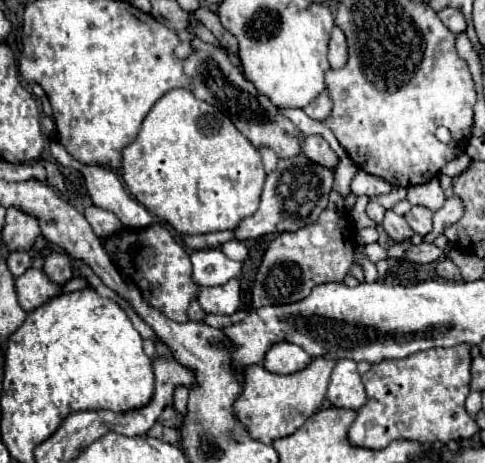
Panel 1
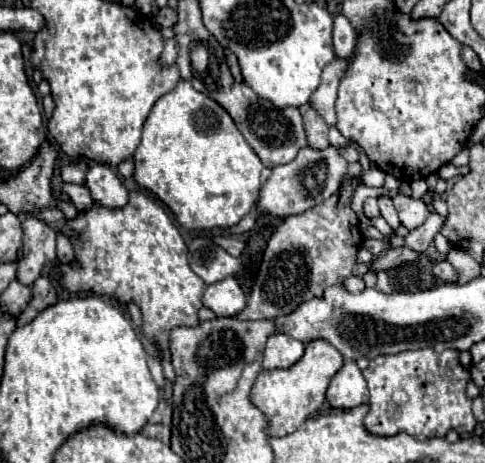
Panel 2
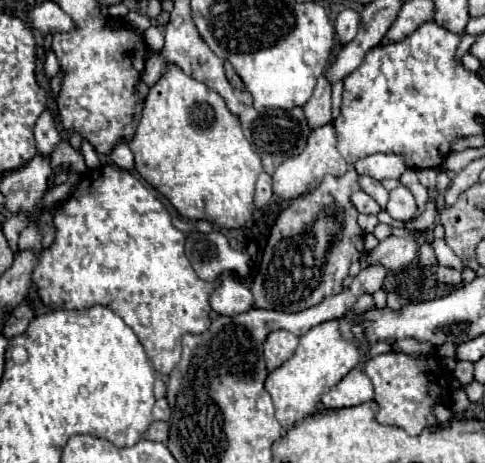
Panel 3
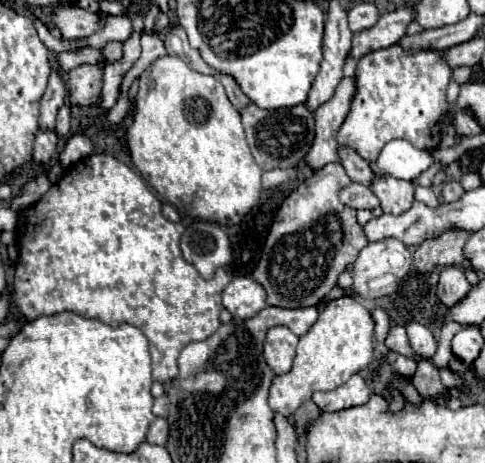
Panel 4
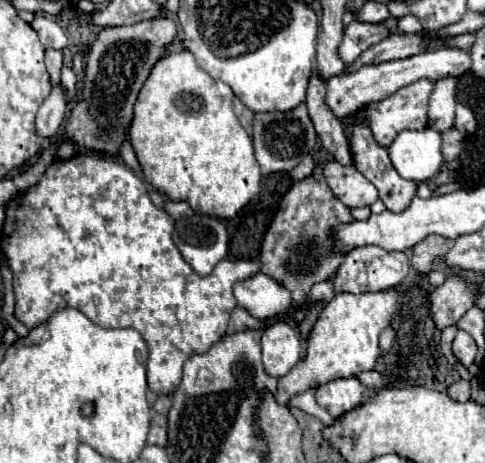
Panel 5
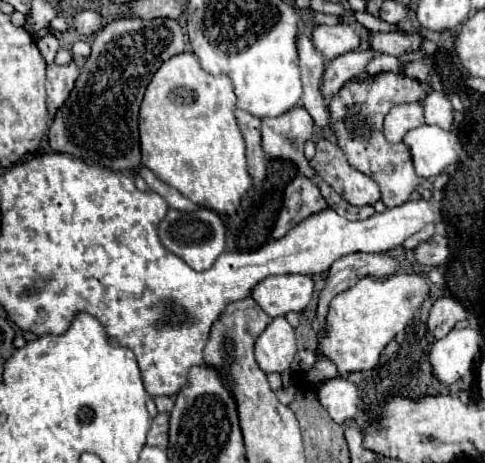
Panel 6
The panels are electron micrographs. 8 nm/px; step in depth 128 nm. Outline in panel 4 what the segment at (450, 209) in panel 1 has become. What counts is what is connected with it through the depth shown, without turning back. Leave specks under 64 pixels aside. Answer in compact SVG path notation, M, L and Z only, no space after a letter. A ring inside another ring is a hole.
M378 240L378 242L370 242L366 248L360 250L354 266L352 266L352 274L354 274L354 292L358 298L370 300L370 298L382 298L392 294L398 288L398 282L408 274L412 266L412 254L408 252L408 246L402 244L400 240Z

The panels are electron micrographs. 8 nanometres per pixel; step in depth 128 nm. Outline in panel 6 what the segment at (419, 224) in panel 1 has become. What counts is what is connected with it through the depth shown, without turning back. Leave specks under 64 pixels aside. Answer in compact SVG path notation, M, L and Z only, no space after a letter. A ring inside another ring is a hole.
M382 72L374 80L360 82L358 78L344 84L340 92L330 100L330 126L334 136L338 138L338 146L346 154L348 162L352 168L360 170L366 176L372 176L382 192L382 202L388 208L400 206L406 200L410 200L412 192L420 184L420 178L416 176L410 154L406 146L400 144L390 144L382 136L382 120L388 114L388 110L394 104L404 104L404 102L416 102L424 100L426 92L420 82L396 76L394 72Z

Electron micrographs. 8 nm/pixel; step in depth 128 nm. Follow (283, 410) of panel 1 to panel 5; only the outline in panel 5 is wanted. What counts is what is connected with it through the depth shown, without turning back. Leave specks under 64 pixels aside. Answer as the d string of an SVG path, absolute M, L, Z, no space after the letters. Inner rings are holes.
M368 292L368 294L336 294L320 312L310 336L306 356L278 380L278 390L274 394L276 402L288 406L290 398L310 390L324 386L336 378L358 376L364 370L372 370L380 356L378 336L384 328L390 326L390 320L398 308L396 292Z

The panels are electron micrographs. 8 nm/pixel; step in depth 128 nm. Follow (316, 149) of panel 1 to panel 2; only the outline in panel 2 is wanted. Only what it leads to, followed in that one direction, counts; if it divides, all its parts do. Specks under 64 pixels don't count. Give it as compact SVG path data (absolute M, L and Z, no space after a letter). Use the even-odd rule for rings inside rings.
M310 106L304 110L306 110L304 112L304 128L306 128L306 136L308 136L308 146L310 148L328 148L330 142L328 142L326 122Z

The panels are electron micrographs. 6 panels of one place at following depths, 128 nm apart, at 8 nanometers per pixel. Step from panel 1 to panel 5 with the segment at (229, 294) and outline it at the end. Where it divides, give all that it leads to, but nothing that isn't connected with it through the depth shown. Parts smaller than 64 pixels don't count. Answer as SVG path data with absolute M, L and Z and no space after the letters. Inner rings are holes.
M262 272L250 276L248 280L236 282L232 292L236 306L244 308L250 316L260 320L266 320L278 312L288 312L292 308L290 292Z

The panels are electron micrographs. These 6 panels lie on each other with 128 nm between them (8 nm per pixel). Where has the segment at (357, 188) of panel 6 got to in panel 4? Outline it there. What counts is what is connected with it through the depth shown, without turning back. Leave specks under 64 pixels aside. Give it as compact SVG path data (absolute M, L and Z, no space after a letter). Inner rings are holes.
M350 184L340 192L342 204L354 208L354 210L374 210L380 206L374 192L362 184Z

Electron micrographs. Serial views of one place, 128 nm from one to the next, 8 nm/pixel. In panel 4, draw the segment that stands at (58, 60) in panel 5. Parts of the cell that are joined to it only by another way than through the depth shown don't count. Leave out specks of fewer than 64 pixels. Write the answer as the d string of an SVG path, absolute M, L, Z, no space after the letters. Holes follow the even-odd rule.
M52 70L48 88L40 102L40 118L38 118L40 128L48 128L48 130L56 128L56 114L64 106L64 98L66 98L64 82L62 82L60 74L56 70Z

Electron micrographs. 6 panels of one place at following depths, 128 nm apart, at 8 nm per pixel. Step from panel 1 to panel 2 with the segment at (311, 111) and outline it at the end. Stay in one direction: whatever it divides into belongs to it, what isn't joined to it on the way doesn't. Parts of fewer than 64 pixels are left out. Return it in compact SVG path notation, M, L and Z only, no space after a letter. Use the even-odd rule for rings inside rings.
M332 60L324 72L322 72L322 82L318 86L318 90L312 94L310 106L316 108L316 112L326 114L326 124L334 126L336 124L336 112L334 112L334 102L336 102L336 94L338 94L338 74L342 76L344 70L348 68L350 60Z

